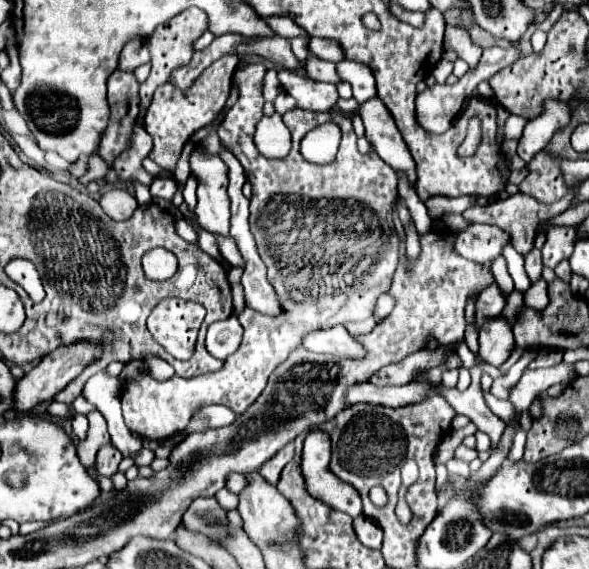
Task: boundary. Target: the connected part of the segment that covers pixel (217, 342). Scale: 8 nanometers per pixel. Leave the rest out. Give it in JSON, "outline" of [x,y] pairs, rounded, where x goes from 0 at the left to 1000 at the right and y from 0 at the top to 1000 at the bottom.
{"outline":[[[397,554],[380,564],[367,564],[353,575],[350,585],[350,613],[367,631],[380,634],[387,624],[401,620],[411,599],[411,571]]]}

